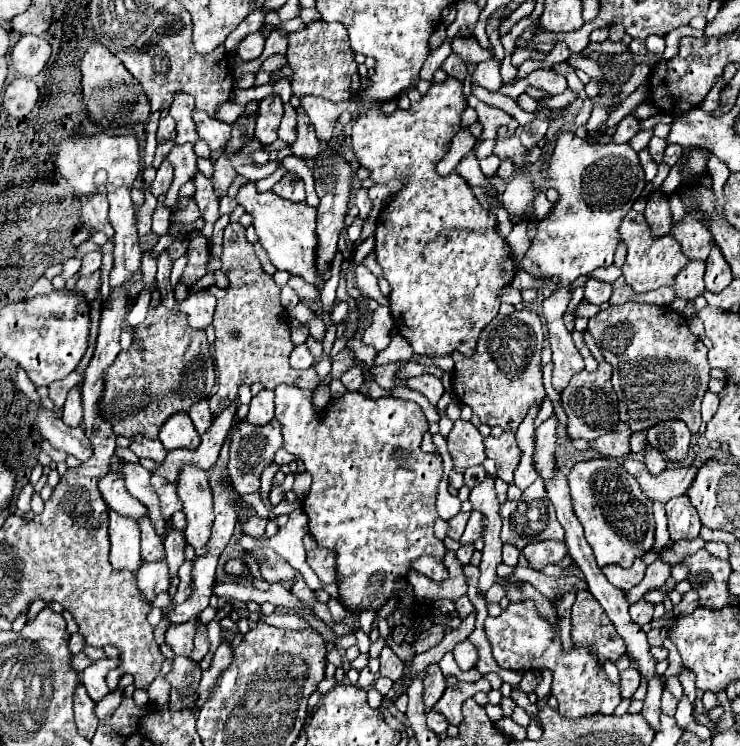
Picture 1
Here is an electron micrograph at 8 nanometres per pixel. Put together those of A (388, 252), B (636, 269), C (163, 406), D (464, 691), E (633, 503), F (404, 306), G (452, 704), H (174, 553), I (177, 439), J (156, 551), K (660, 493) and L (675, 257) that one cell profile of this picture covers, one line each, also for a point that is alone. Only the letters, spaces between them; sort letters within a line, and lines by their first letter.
A F
B L
C
D G
E
H
I
J
K

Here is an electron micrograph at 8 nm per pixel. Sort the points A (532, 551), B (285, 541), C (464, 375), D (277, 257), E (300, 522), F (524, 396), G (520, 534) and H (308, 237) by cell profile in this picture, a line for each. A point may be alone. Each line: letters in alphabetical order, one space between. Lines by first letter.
A
B E
C F
D H
G

